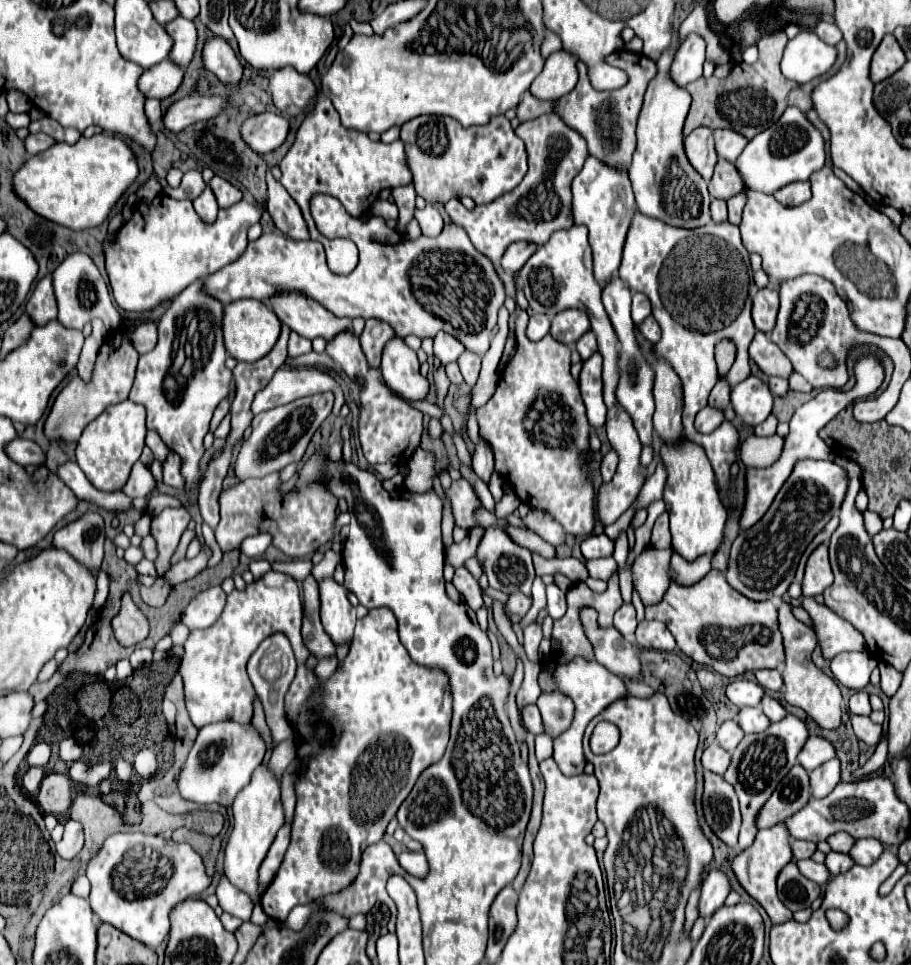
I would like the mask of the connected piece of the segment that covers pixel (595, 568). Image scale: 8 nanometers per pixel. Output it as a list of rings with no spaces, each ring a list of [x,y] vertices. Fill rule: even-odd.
[[[602,557],[602,559],[590,559],[586,561],[588,575],[594,579],[604,579],[608,581],[612,571],[616,571],[616,561],[612,557]]]

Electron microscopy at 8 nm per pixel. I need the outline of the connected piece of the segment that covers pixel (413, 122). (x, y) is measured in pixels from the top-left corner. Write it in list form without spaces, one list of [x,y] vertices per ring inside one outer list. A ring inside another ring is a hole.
[[[418,115],[402,125],[400,139],[406,145],[414,187],[428,203],[472,197],[478,205],[512,191],[526,175],[526,149],[504,115],[492,117],[486,125],[462,127],[446,115]]]

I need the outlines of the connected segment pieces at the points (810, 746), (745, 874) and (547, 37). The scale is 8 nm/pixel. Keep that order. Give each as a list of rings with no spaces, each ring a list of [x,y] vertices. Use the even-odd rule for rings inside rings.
[[[808,737],[802,751],[798,753],[798,763],[806,771],[812,771],[820,767],[820,763],[826,763],[828,759],[834,759],[834,757],[836,757],[836,751],[830,741],[826,741],[824,737]]]
[[[774,825],[770,829],[762,829],[756,833],[754,843],[744,849],[742,853],[738,853],[732,861],[732,871],[738,879],[738,883],[746,889],[746,893],[756,899],[764,911],[768,913],[768,917],[772,919],[772,923],[786,923],[792,919],[792,913],[780,903],[778,893],[776,893],[776,875],[782,871],[782,867],[786,863],[792,861],[792,849],[790,849],[790,839],[788,839],[788,831],[784,831],[784,825]]]
[[[544,29],[544,43],[542,43],[542,47],[540,47],[542,57],[548,57],[550,51],[558,51],[560,47],[562,47],[560,37],[558,37],[556,33],[552,33],[550,29]]]

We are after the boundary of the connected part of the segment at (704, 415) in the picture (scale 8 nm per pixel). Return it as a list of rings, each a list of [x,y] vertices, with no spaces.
[[[704,407],[704,409],[698,411],[694,427],[700,433],[712,433],[722,421],[724,421],[724,413],[722,411],[716,411],[714,407]]]

